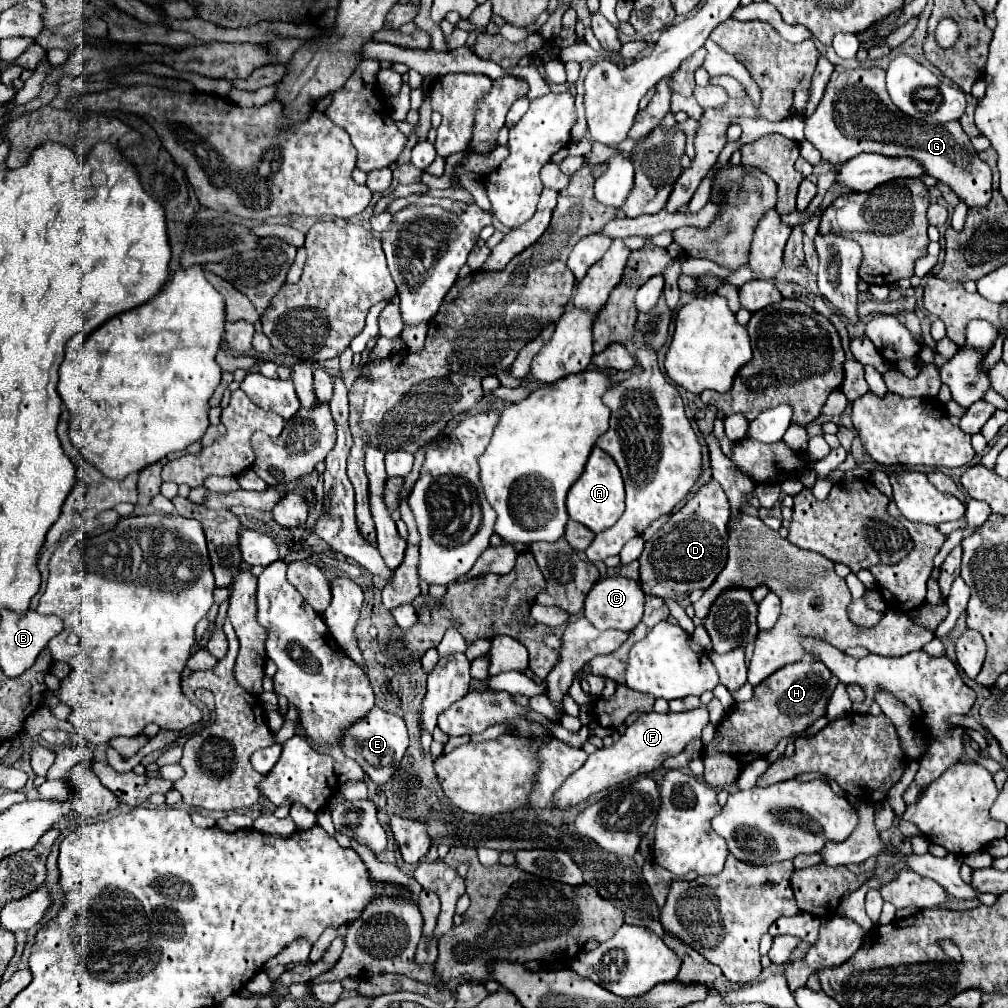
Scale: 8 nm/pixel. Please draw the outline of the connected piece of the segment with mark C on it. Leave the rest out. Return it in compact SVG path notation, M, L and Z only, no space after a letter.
M610 576L610 578L598 580L592 586L592 590L588 592L586 604L584 604L584 616L600 630L614 628L614 630L630 632L642 618L644 600L646 600L646 596L636 580L624 578L624 576Z

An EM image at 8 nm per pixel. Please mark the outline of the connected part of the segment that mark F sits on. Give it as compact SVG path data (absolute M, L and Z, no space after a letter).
M700 706L696 710L688 710L688 712L680 712L680 714L658 714L658 712L650 712L640 716L636 722L632 722L626 732L608 748L600 748L594 754L590 754L590 758L586 760L586 764L576 770L562 786L560 792L556 792L556 800L554 804L558 808L570 808L576 806L578 802L586 800L590 794L610 788L622 780L634 778L638 774L648 774L652 770L656 770L658 766L662 766L662 762L670 756L680 754L688 742L698 740L702 736L704 726L708 724L708 708Z

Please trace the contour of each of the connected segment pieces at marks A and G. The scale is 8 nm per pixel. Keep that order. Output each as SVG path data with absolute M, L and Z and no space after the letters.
M598 446L592 448L592 454L588 458L588 464L586 464L582 476L576 480L576 484L568 492L566 508L568 508L568 514L572 520L584 524L594 534L604 532L606 528L614 526L618 522L618 518L624 514L622 474L620 474L620 468L616 466L614 458L606 452L602 452L602 448L598 448Z
M836 66L824 90L824 98L812 116L804 118L806 140L814 144L826 162L844 164L860 152L876 152L890 158L914 158L926 174L948 184L970 208L988 204L992 196L992 172L982 162L962 130L960 122L928 122L906 118L890 100L884 84L884 70L878 66L844 68Z

